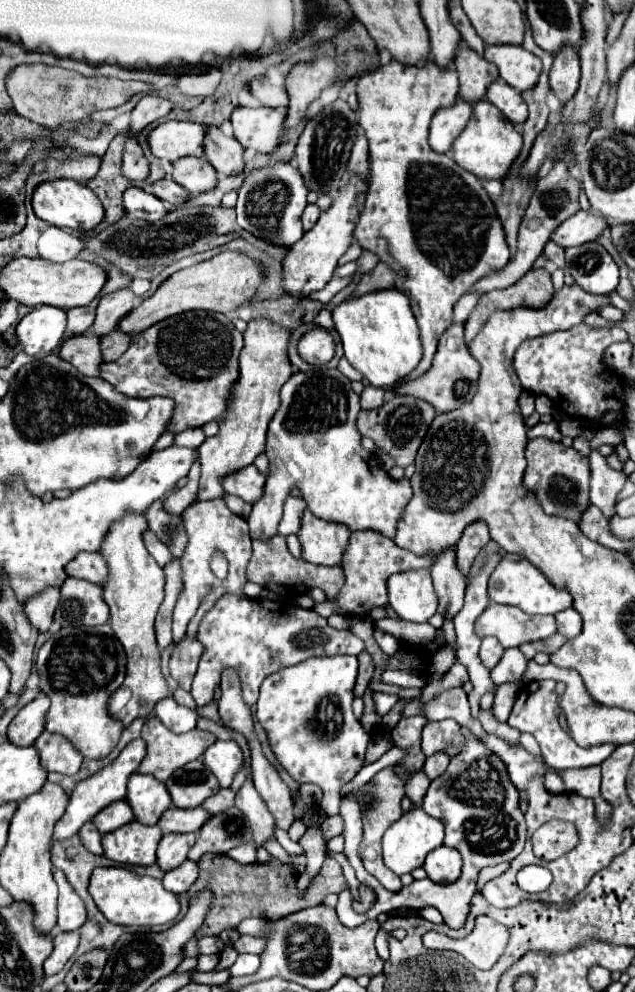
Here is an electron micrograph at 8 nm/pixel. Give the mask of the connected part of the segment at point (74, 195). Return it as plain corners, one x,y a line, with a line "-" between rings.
55,179
55,181
41,183
33,193
31,205
39,219
47,221
49,225
61,227
61,229
69,227
75,231
93,231
105,219
103,205
95,197
95,193
89,187
85,187
77,181
69,181
69,179

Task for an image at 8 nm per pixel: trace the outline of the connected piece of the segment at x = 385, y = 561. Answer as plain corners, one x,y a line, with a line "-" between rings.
355,531
351,533
348,547
343,555
343,570
345,583
343,589
339,591
339,597
335,601
325,599
323,603
315,605
313,609
321,617
331,617
331,615
355,615
355,617
369,617
371,609
375,607
385,607
387,605
387,579
395,573
403,571
415,571
423,567
431,567
433,559
431,557
417,557
411,551
399,549
391,539
383,537
381,533
375,531

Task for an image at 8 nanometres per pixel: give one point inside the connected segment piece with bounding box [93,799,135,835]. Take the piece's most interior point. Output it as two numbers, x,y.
116,815

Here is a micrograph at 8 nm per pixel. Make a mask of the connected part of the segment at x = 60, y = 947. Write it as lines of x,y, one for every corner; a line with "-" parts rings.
67,931
67,933
57,933
53,937
55,949
51,953
51,957
45,961
45,975
55,975
59,973
65,963
73,957
73,953
77,951
79,945
79,933
77,931

